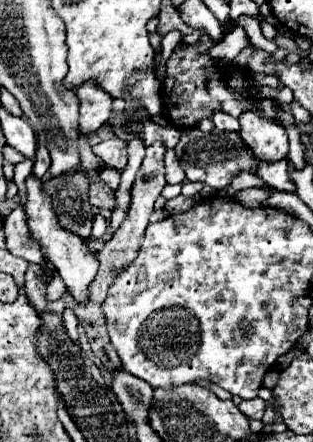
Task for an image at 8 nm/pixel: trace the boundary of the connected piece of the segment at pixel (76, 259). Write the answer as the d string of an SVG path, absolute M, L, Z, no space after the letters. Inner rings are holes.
M34 175L26 177L26 181L24 181L24 185L26 185L24 213L26 213L26 223L30 229L30 235L34 241L38 241L42 255L54 263L54 267L58 269L66 287L70 289L70 295L76 301L86 301L88 299L88 285L92 283L92 279L96 277L96 271L98 271L98 261L96 261L94 253L88 251L84 239L80 239L76 233L68 233L66 229L62 229L62 225L58 225L58 215L54 213L50 195L42 189L42 183L44 181Z

